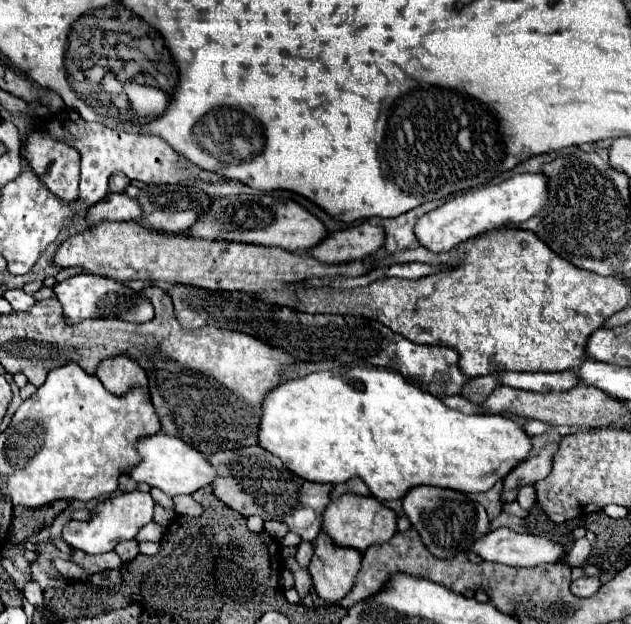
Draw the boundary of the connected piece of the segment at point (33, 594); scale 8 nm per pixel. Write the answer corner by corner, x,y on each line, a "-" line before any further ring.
31,580
31,582
27,582
27,586
23,588
23,592
25,592
25,596
27,596
27,600
33,604
33,606
43,606
43,592
41,592
41,588

